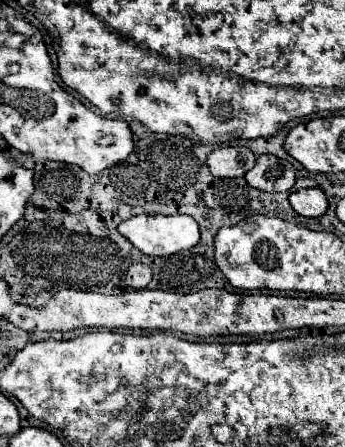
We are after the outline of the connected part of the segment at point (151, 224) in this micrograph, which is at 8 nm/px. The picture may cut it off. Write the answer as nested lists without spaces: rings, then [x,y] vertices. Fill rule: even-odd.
[[[134,215],[118,225],[118,231],[142,253],[166,257],[194,247],[200,241],[198,223],[190,215]]]

